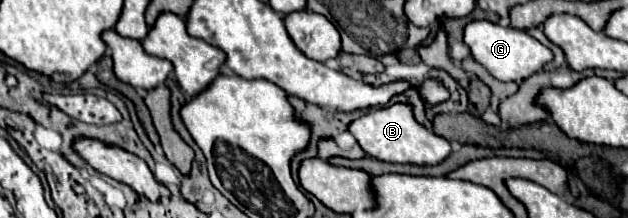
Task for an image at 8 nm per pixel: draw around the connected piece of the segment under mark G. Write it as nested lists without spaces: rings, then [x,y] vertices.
[[[488,20],[471,21],[465,27],[465,43],[469,45],[475,61],[479,61],[499,81],[521,83],[523,79],[541,71],[543,65],[553,59],[551,49],[533,39],[526,30],[501,27]]]

